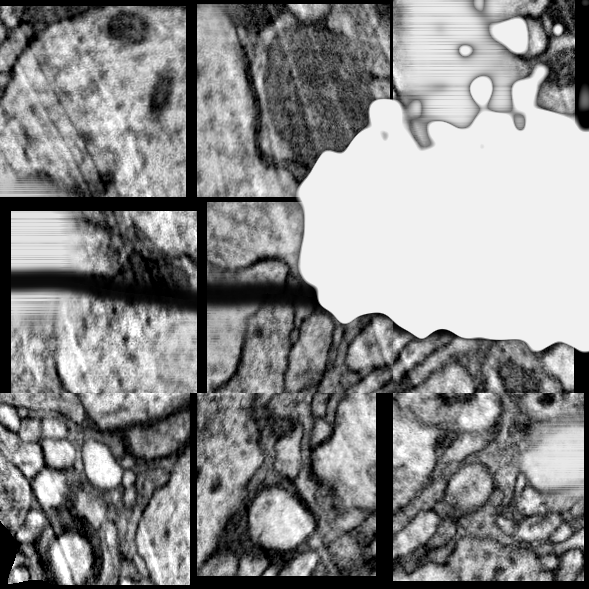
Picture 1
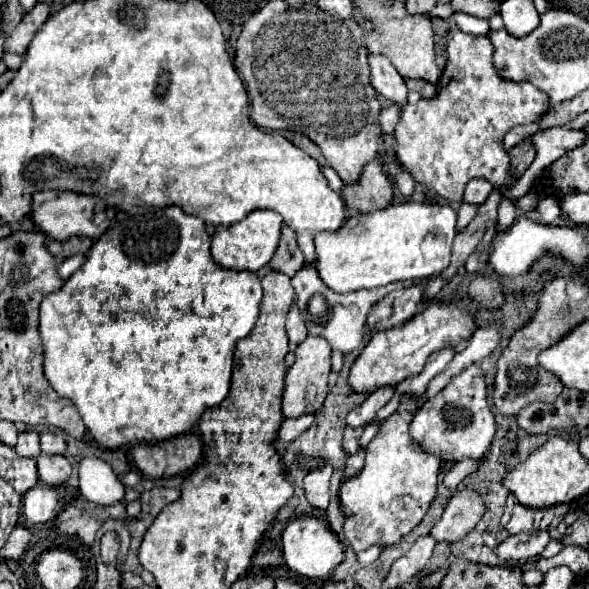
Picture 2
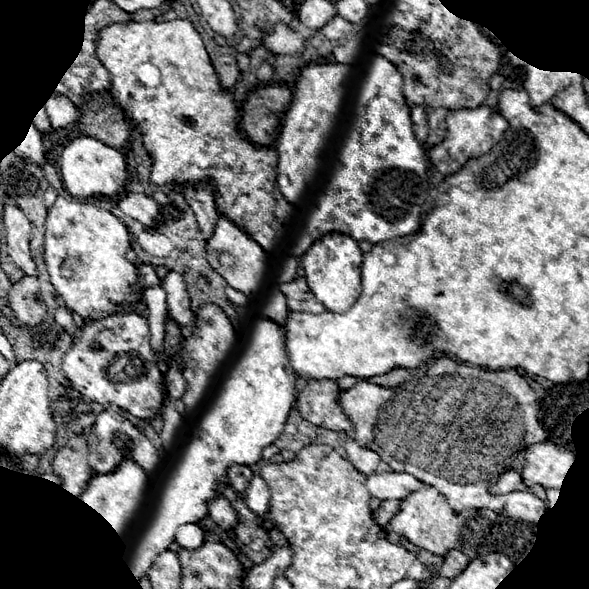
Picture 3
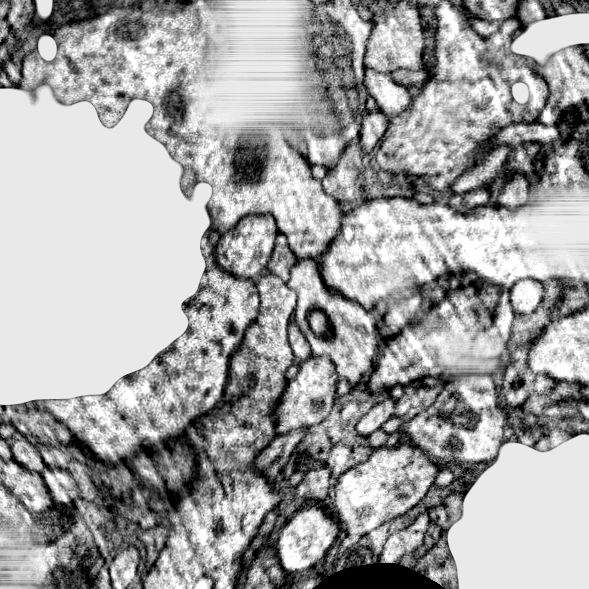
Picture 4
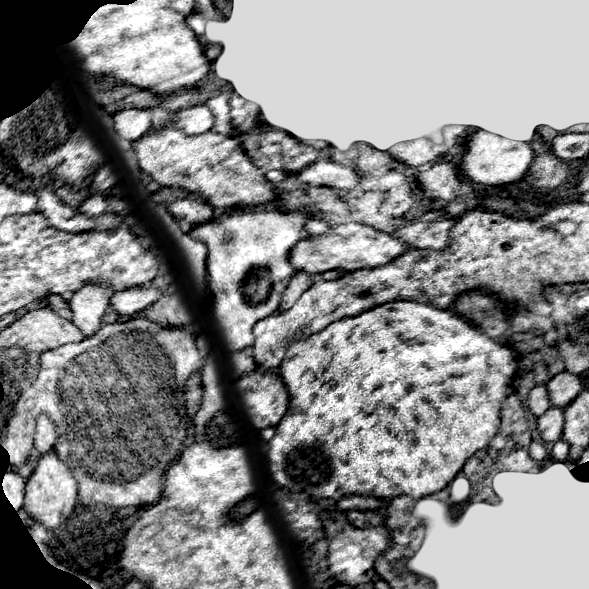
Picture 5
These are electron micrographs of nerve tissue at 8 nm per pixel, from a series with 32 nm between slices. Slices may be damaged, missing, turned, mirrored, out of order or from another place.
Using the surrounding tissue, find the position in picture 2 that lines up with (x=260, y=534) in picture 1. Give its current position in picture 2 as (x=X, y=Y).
(x=296, y=559)

